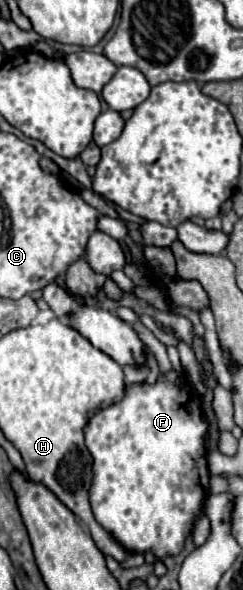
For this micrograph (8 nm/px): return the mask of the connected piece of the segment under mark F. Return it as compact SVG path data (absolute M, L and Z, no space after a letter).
M175 372L159 376L157 384L127 386L127 394L119 404L91 416L85 428L87 448L93 454L91 508L97 522L111 532L127 552L153 550L157 558L179 554L185 536L191 532L193 520L199 516L207 498L209 472L205 458L207 424L199 416L199 396L189 384L175 386Z

